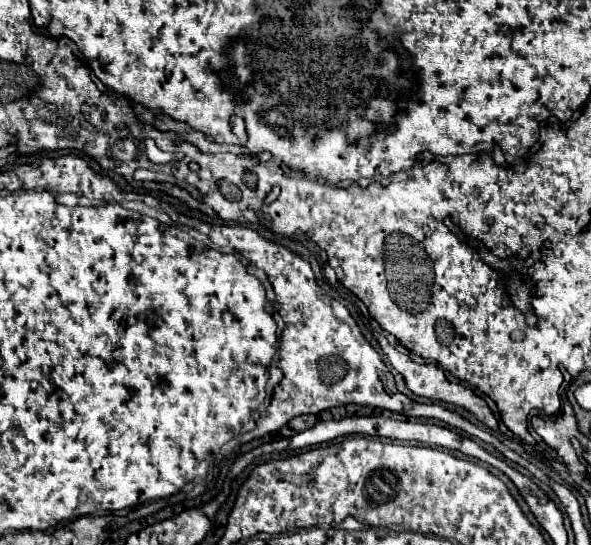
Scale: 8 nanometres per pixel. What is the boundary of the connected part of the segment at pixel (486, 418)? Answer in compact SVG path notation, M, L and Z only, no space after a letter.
M379 336L379 344L381 344L381 350L385 352L389 364L403 376L405 386L407 386L413 394L423 396L423 398L429 398L429 400L437 400L437 402L447 402L447 404L453 404L453 406L461 406L461 408L465 408L467 412L471 412L477 420L481 420L488 428L498 430L498 420L493 416L493 412L489 410L489 406L485 404L485 400L479 398L469 386L465 386L465 384L461 384L461 382L449 382L439 366L415 362L409 354L399 352L395 346L391 346L383 336Z

